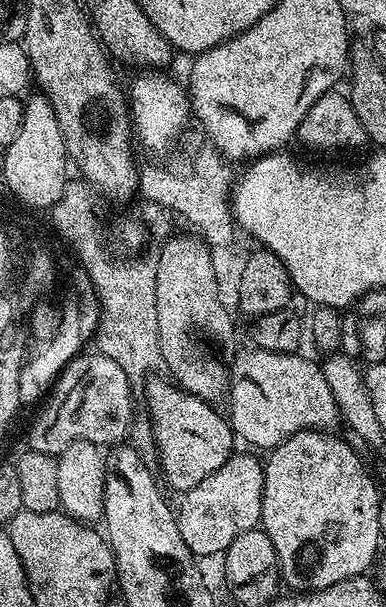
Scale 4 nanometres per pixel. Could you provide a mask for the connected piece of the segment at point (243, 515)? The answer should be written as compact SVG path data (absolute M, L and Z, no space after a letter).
M233 452L232 458L222 463L214 475L206 475L198 487L187 490L181 496L184 498L176 513L178 531L182 531L182 540L197 558L224 554L242 531L250 531L260 525L264 466L261 458L251 457L256 455L248 453Z

